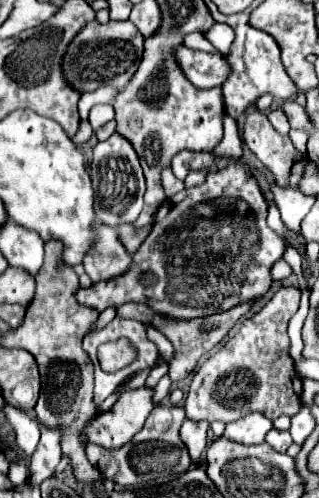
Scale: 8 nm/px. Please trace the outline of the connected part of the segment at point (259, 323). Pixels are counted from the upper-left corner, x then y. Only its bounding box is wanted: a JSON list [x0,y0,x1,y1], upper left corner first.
[184,289,302,421]

